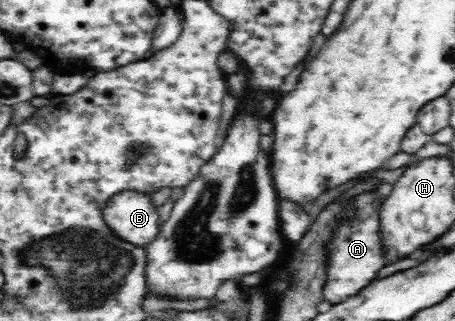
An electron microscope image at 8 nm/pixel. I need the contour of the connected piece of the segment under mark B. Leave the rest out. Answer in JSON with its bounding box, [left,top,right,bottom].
[106,190,162,246]

